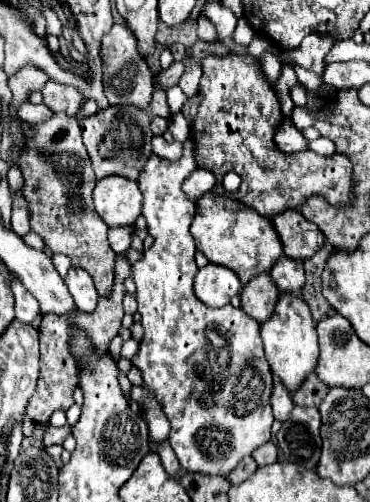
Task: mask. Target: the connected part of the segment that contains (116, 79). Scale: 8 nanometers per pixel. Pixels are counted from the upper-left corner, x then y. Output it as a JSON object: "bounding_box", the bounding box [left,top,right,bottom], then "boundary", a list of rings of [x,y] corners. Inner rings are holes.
{"bounding_box":[102,23,154,109],"boundary":[[[116,23],[110,33],[102,39],[102,59],[104,59],[104,81],[106,81],[106,97],[112,105],[134,105],[140,109],[150,107],[152,99],[152,79],[154,71],[148,61],[138,51],[138,39],[130,31],[128,25]]]}

